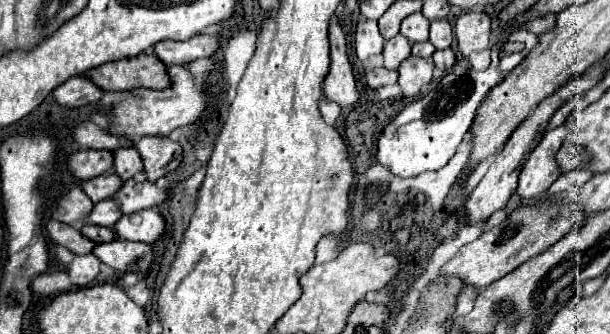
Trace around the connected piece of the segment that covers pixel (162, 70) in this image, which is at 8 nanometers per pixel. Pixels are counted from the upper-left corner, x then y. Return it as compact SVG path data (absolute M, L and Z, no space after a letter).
M139 54L135 58L109 62L85 72L101 90L133 90L133 88L167 88L167 68L155 54Z

